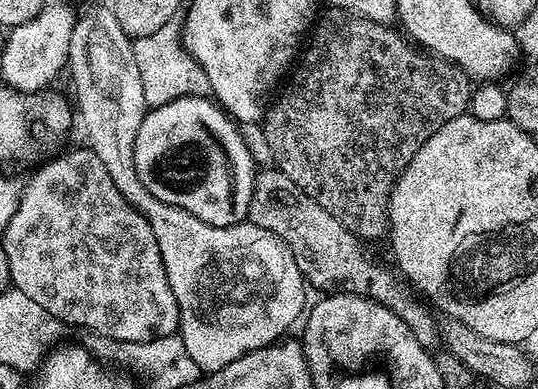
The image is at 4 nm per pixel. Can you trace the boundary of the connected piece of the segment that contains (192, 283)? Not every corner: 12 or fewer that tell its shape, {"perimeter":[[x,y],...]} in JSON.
{"perimeter":[[73,23],[87,147],[150,222],[178,334],[205,373],[305,311],[282,238],[154,198],[129,37]]}

